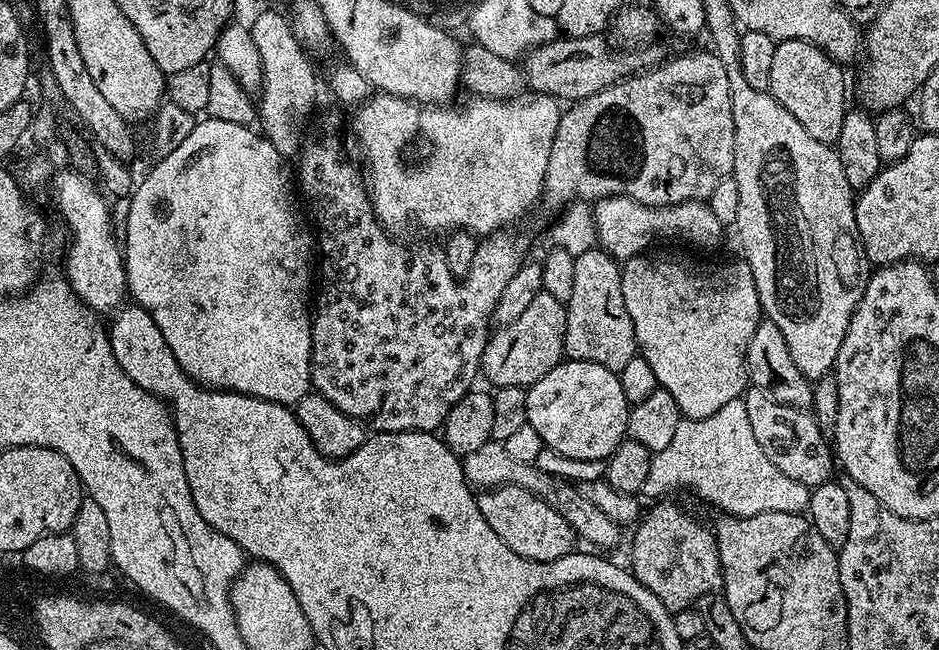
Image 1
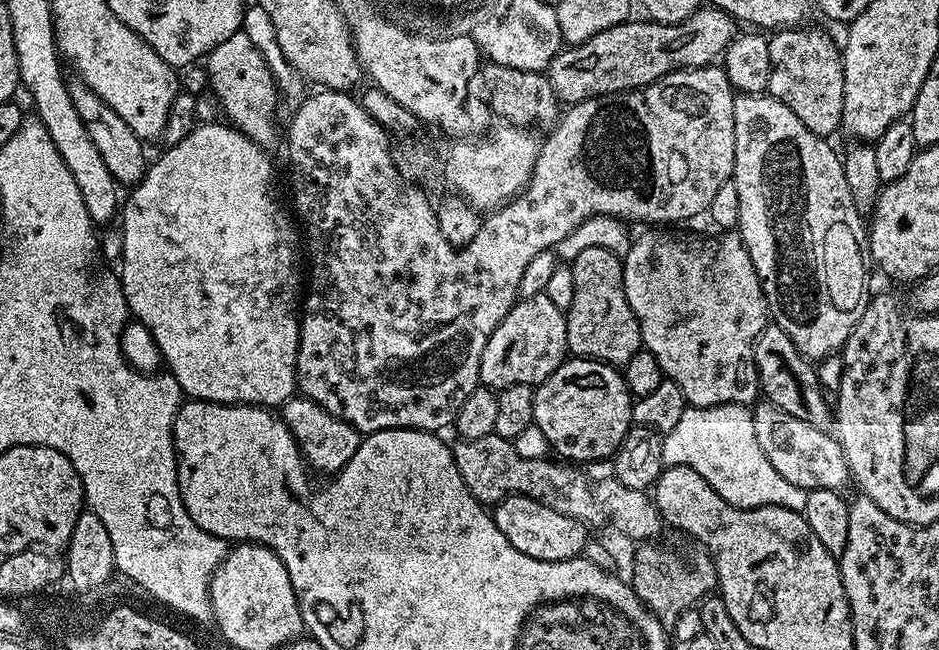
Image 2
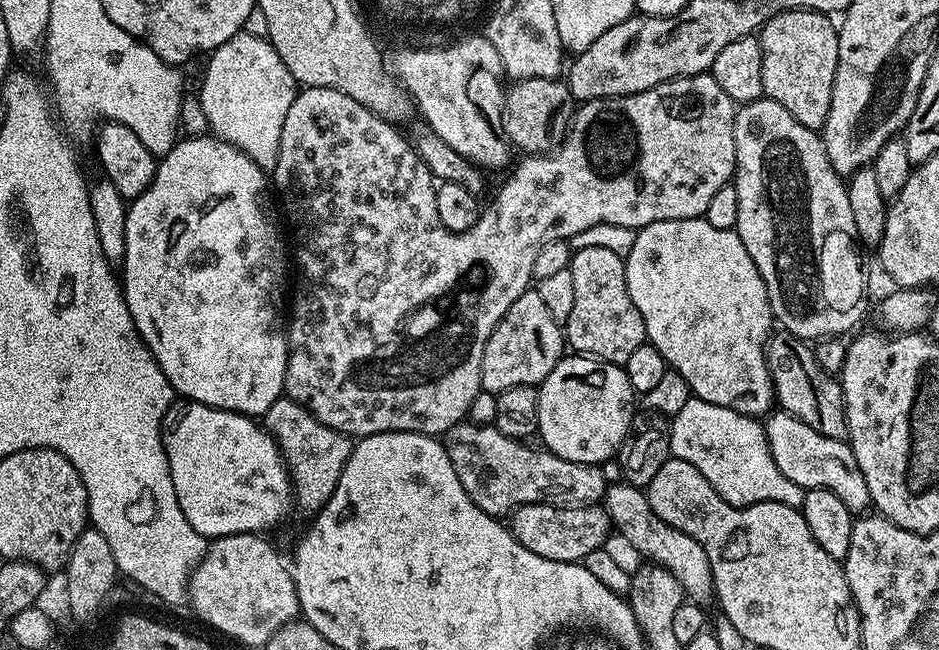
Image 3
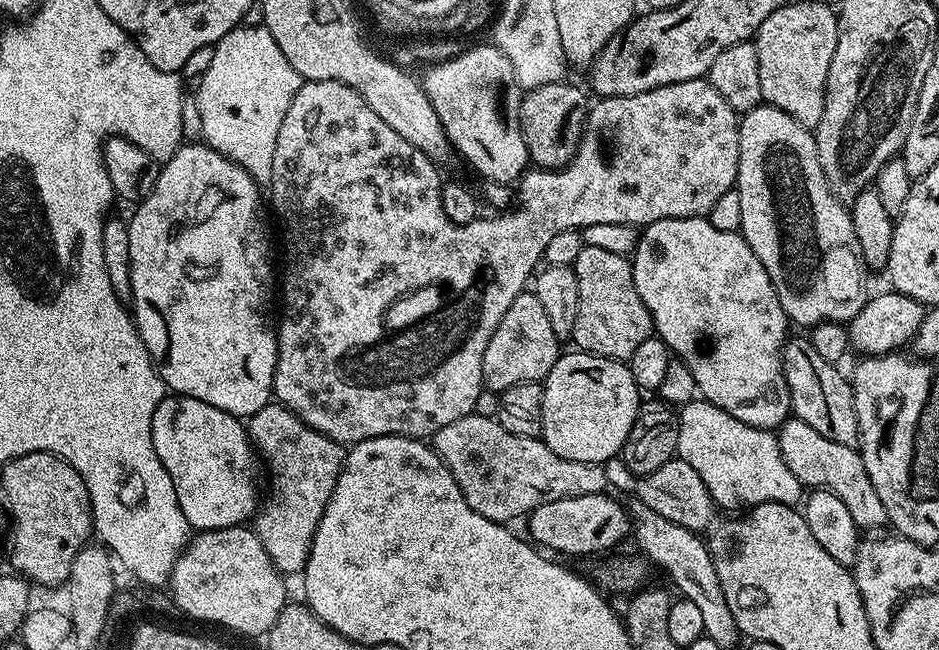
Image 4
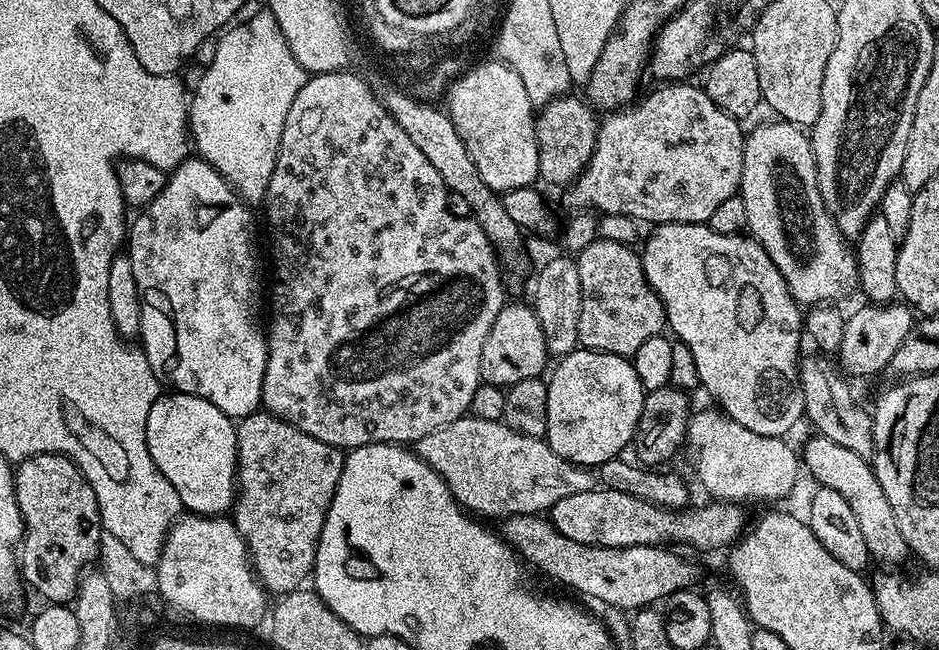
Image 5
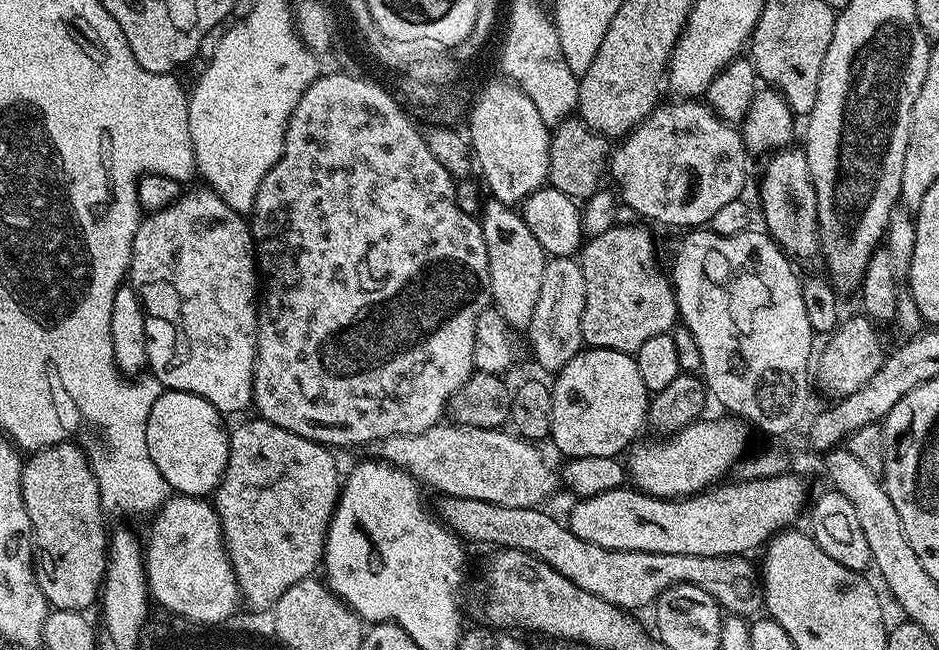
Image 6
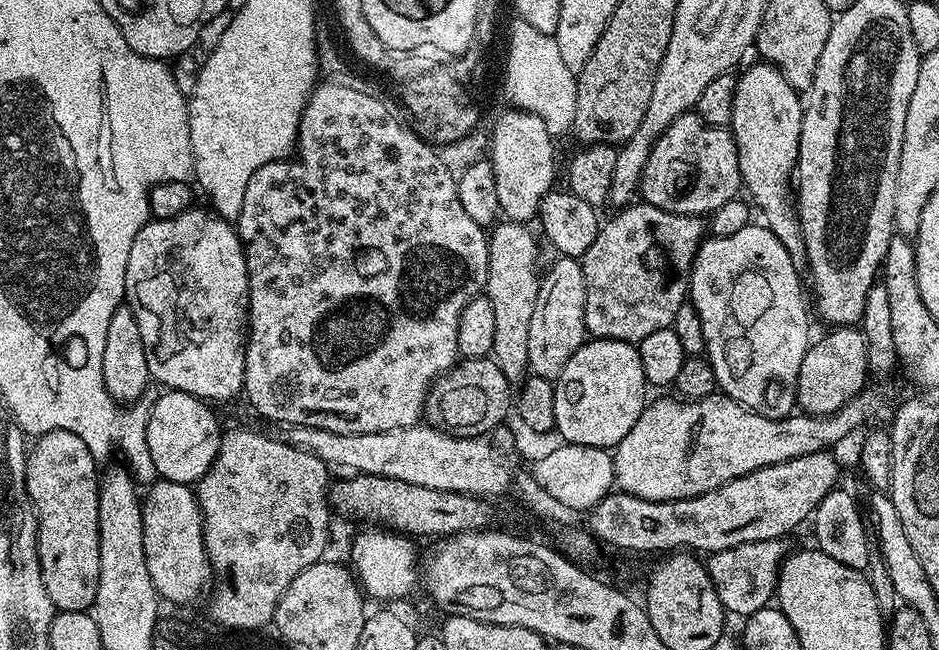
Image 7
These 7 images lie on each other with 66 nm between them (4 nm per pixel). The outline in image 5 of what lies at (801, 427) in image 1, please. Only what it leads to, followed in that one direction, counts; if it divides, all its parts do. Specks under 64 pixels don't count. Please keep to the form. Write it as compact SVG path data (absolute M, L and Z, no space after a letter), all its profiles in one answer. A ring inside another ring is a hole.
M812 434L804 444L804 452L802 448L802 464L807 475L809 472L817 480L815 483L819 487L842 494L862 530L866 550L873 561L900 564L904 559L909 559L908 543L906 538L902 538L902 530L898 530L898 518L894 518L894 509L890 507L890 502L882 490L882 482L878 482L875 470L865 457L846 450L846 446L838 446L838 442L830 442L830 438Z

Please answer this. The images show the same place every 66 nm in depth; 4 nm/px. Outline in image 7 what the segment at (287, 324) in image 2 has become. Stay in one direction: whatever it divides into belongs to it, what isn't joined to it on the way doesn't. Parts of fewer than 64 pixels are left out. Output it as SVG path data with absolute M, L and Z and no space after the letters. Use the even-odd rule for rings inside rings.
M193 206L177 216L165 220L149 219L147 224L138 230L134 238L134 246L130 246L130 262L126 262L126 286L124 295L127 307L131 308L134 318L138 318L138 328L142 330L142 342L146 346L146 362L148 374L165 389L173 392L185 392L191 396L199 396L205 402L212 400L232 400L244 391L244 371L246 370L246 350L248 349L248 267L244 244L240 240L240 233L223 217L207 207Z

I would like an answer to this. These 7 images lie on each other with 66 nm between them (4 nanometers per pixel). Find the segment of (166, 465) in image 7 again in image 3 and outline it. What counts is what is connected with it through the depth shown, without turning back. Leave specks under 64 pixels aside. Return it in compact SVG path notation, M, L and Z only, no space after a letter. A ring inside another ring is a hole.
M189 403L187 407L163 433L170 478L174 478L174 494L178 494L178 506L182 506L186 522L205 538L247 532L264 534L267 528L282 523L288 511L294 508L294 493L288 465L284 463L284 456L272 433L264 429L263 423L251 416L243 416L241 412L227 412L205 404Z

